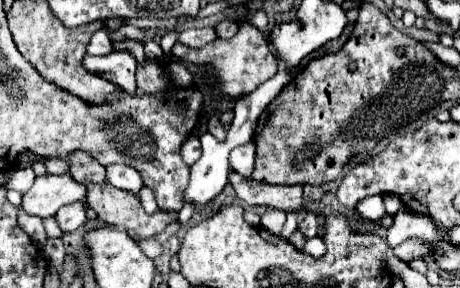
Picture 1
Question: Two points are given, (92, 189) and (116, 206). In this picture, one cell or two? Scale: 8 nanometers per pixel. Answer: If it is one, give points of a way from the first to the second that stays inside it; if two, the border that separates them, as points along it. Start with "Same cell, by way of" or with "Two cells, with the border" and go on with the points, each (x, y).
Same cell, by way of (105, 201)

